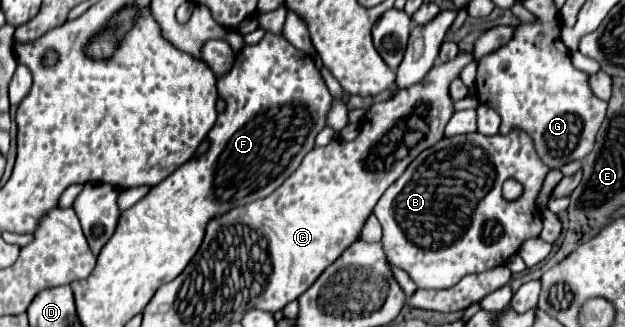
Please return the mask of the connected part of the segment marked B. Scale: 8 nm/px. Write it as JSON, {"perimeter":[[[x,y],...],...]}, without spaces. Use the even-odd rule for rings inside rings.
{"perimeter":[[[519,131],[509,135],[455,135],[443,137],[433,147],[425,149],[407,171],[383,193],[379,203],[373,209],[373,215],[383,227],[383,251],[387,261],[395,267],[407,271],[411,281],[419,289],[451,289],[465,275],[485,273],[499,265],[505,265],[511,255],[515,255],[523,241],[537,237],[541,233],[541,213],[535,205],[535,197],[543,185],[549,167],[545,167],[531,139]],[[505,179],[517,179],[523,185],[523,195],[515,201],[507,201],[501,195],[501,185]]]}

